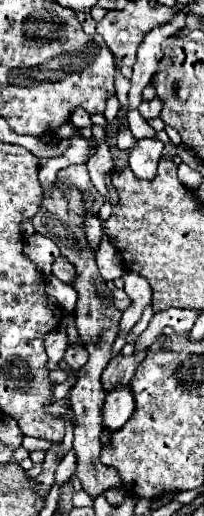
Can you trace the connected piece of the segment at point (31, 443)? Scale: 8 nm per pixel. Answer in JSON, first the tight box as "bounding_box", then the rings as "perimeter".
{"bounding_box":[22,436,52,452],"perimeter":[[[24,436],[24,442],[22,442],[22,446],[28,450],[28,452],[32,452],[32,450],[48,450],[50,446],[52,446],[52,442],[42,442],[42,440],[38,440],[38,438],[30,438],[30,436]]]}

